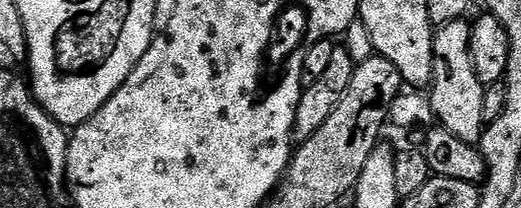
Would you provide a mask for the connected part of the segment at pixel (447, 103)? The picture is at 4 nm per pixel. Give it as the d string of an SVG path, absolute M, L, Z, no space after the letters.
M464 19L451 21L435 30L432 39L432 80L426 96L441 128L452 132L467 144L479 146L486 128L482 115L486 86L478 79L478 73L474 71L474 61L470 59L471 34L471 24Z

